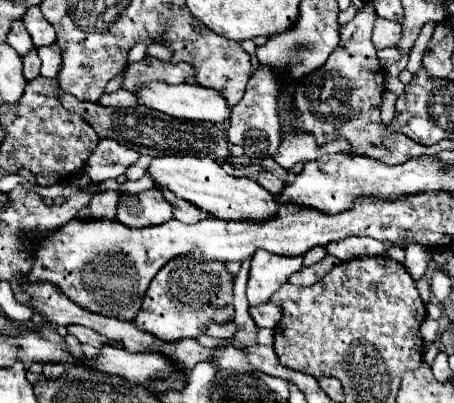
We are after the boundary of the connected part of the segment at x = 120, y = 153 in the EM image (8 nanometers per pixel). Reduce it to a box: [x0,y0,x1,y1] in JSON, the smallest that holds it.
[87,138,139,182]

